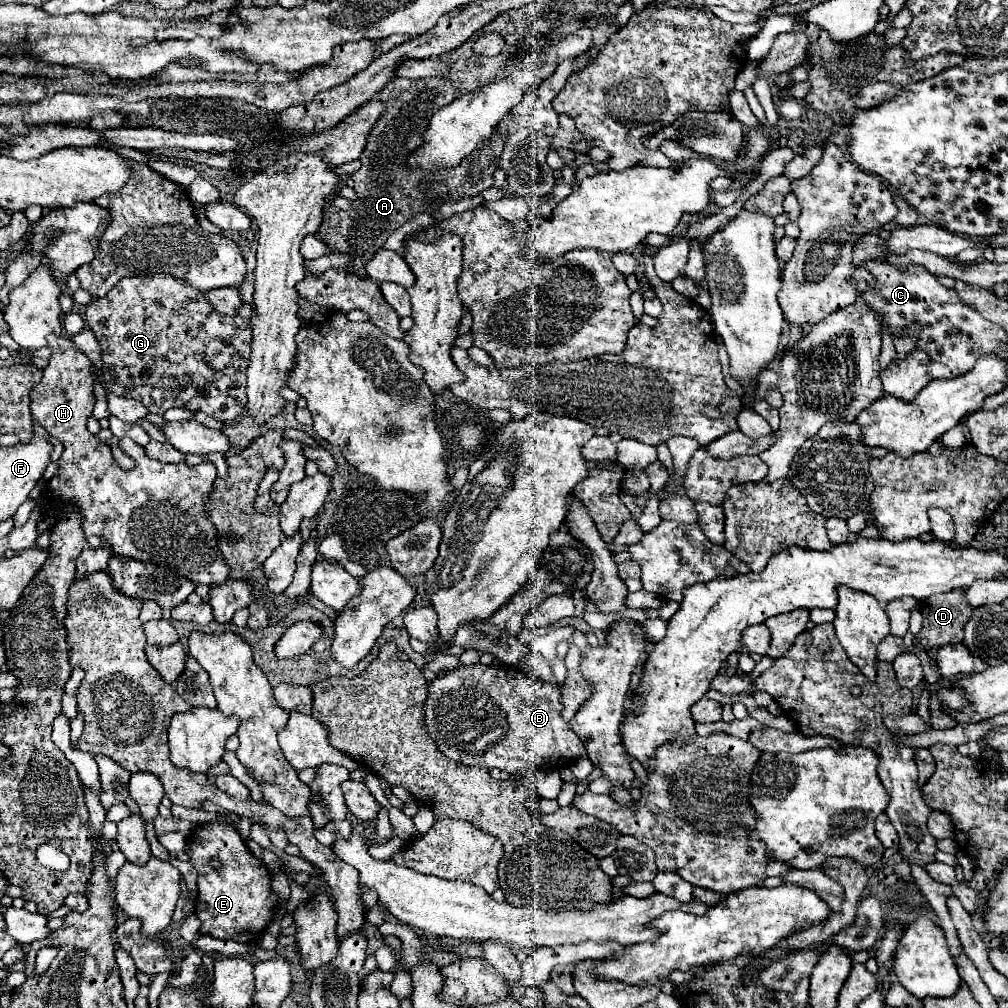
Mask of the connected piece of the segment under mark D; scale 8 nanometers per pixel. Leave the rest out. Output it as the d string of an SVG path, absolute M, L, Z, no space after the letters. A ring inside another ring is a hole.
M963 590L929 596L927 600L923 600L923 628L913 640L915 648L917 650L935 650L949 642L963 642L963 628L965 628L967 620L971 618L971 612L973 612L973 608L967 604Z

